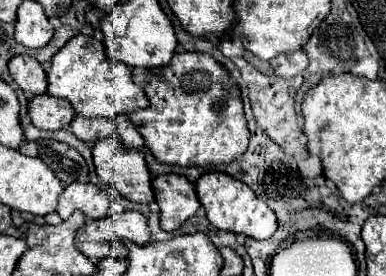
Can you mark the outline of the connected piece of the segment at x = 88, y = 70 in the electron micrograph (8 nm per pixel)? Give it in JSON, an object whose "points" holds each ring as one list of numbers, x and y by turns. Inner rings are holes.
{"points":[[76,35,52,57,48,69,48,93,70,101,76,113,88,119,114,119,120,113,128,115,148,107,148,97,136,83,132,83,130,69,120,61,108,61,104,43,86,35]]}

